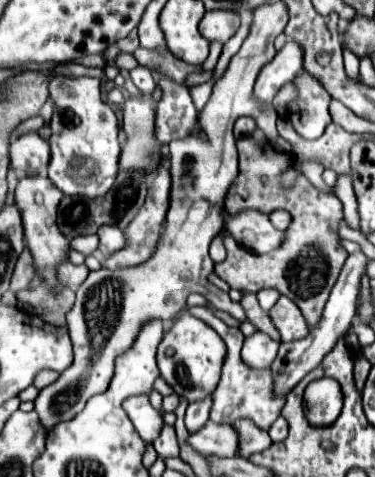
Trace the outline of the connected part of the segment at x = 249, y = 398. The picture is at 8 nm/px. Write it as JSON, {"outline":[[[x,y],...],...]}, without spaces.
{"outline":[[[190,307],[188,309],[194,317],[202,319],[204,323],[208,323],[226,343],[226,359],[224,359],[224,367],[222,367],[222,377],[220,383],[214,391],[214,405],[210,411],[210,419],[216,423],[230,423],[238,417],[250,417],[258,427],[268,429],[280,415],[280,409],[284,405],[284,399],[274,399],[272,397],[272,375],[270,369],[250,369],[242,363],[240,359],[240,349],[242,349],[242,341],[244,335],[238,331],[238,327],[228,327],[222,319],[218,319],[214,315],[212,307]]]}

